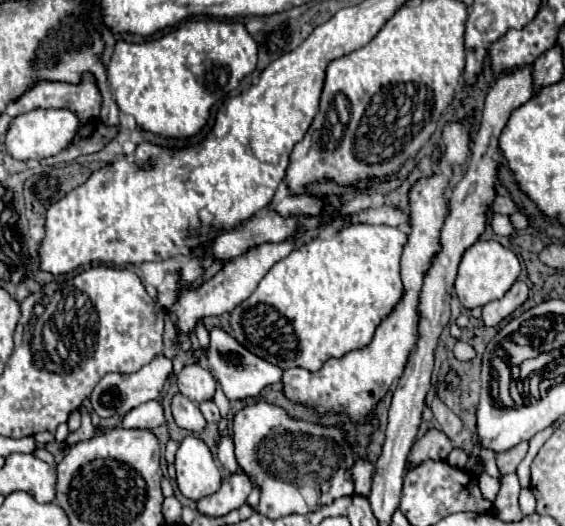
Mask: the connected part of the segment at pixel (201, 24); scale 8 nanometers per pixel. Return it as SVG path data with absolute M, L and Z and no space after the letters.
M184 21L176 31L168 31L160 39L150 39L144 43L126 43L120 39L108 63L108 81L114 93L114 99L122 113L128 113L136 119L138 127L158 133L162 137L192 137L198 133L208 117L210 107L228 95L238 83L256 69L258 45L252 35L246 31L244 23L238 21Z

